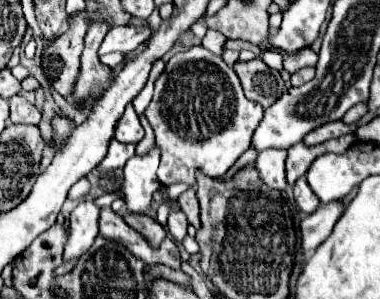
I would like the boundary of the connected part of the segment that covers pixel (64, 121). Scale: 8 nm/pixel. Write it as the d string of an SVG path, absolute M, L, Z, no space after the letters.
M56 117L52 123L54 123L52 127L54 127L54 131L56 131L56 143L54 143L54 149L58 149L58 147L62 145L64 137L68 137L68 131L72 131L72 123L70 123L68 117Z

